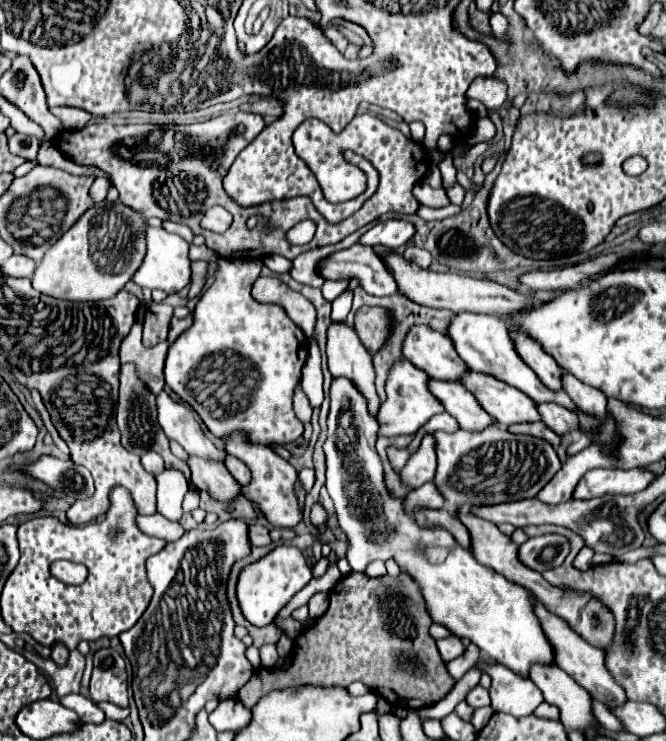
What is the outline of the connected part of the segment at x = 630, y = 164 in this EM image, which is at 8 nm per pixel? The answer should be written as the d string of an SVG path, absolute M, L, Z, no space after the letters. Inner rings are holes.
M639 155L627 159L623 163L624 172L627 174L639 175L647 168L647 162Z

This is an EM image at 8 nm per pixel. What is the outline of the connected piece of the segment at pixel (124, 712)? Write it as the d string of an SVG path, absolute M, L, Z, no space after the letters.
M98 703L98 707L106 713L106 719L112 719L112 721L124 721L128 717L128 709L122 709L122 707L116 707L112 703Z

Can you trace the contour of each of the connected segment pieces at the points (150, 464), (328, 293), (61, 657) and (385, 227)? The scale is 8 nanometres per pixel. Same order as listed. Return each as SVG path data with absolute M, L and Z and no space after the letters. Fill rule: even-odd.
M144 453L142 455L142 465L152 475L158 475L158 473L164 471L164 459L158 453Z
M326 281L326 283L322 285L322 295L324 295L324 299L334 301L334 299L348 287L348 283L350 283L350 281Z
M54 645L52 647L52 661L58 665L58 667L64 667L68 663L68 649L64 645Z
M384 219L384 221L378 221L374 229L363 234L358 239L358 243L364 246L382 243L390 249L396 249L400 245L406 245L414 237L414 233L416 233L416 227L406 219Z

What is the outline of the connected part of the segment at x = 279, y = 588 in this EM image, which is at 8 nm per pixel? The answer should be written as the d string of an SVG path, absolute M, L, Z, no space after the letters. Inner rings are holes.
M276 547L274 551L270 551L266 557L262 557L260 561L244 567L244 571L240 573L238 579L238 601L242 607L244 617L256 625L268 625L274 621L276 613L312 579L312 571L310 565L306 563L306 557L300 549L296 547Z

